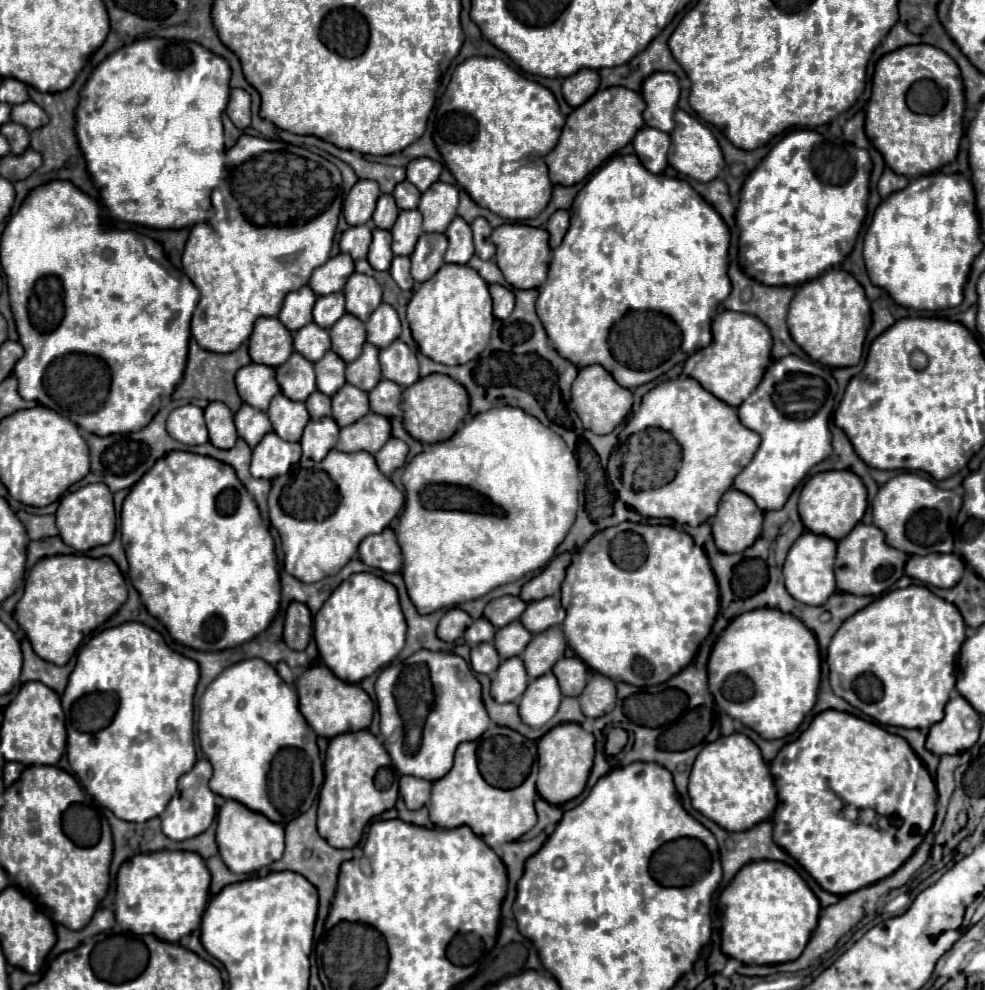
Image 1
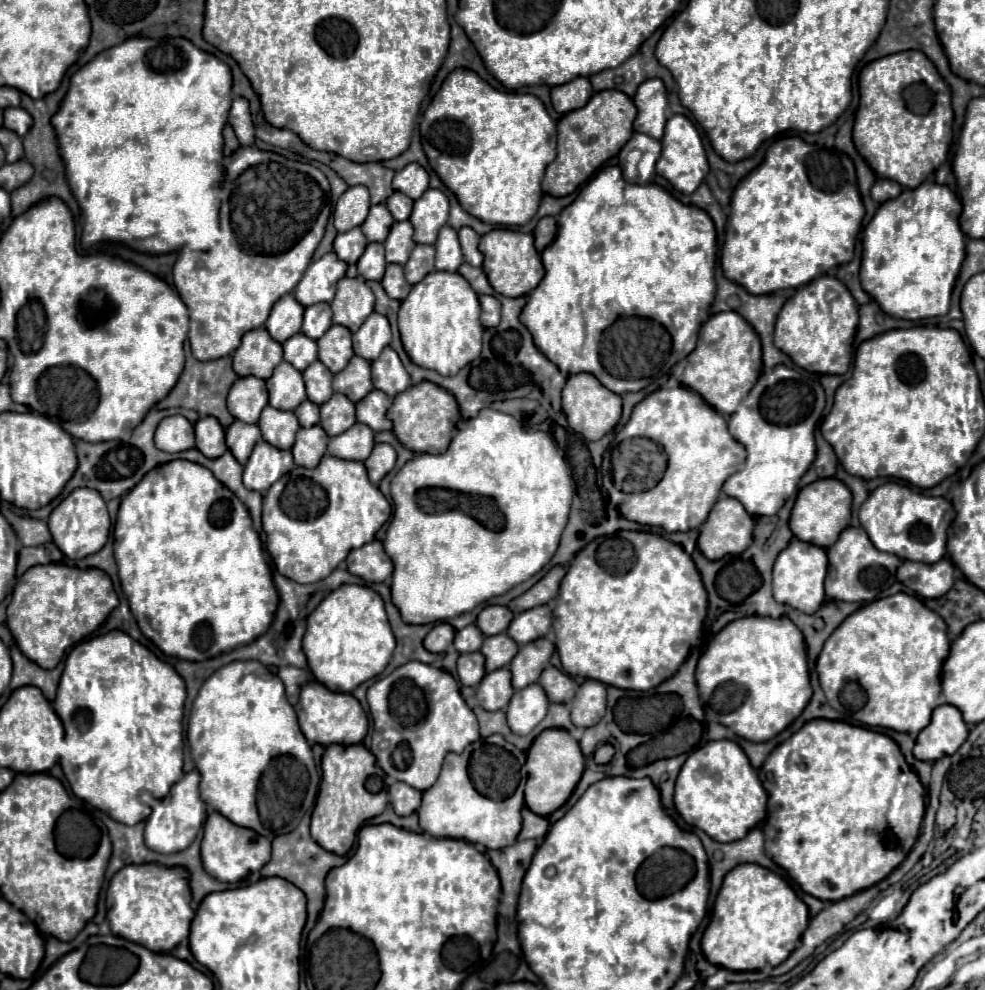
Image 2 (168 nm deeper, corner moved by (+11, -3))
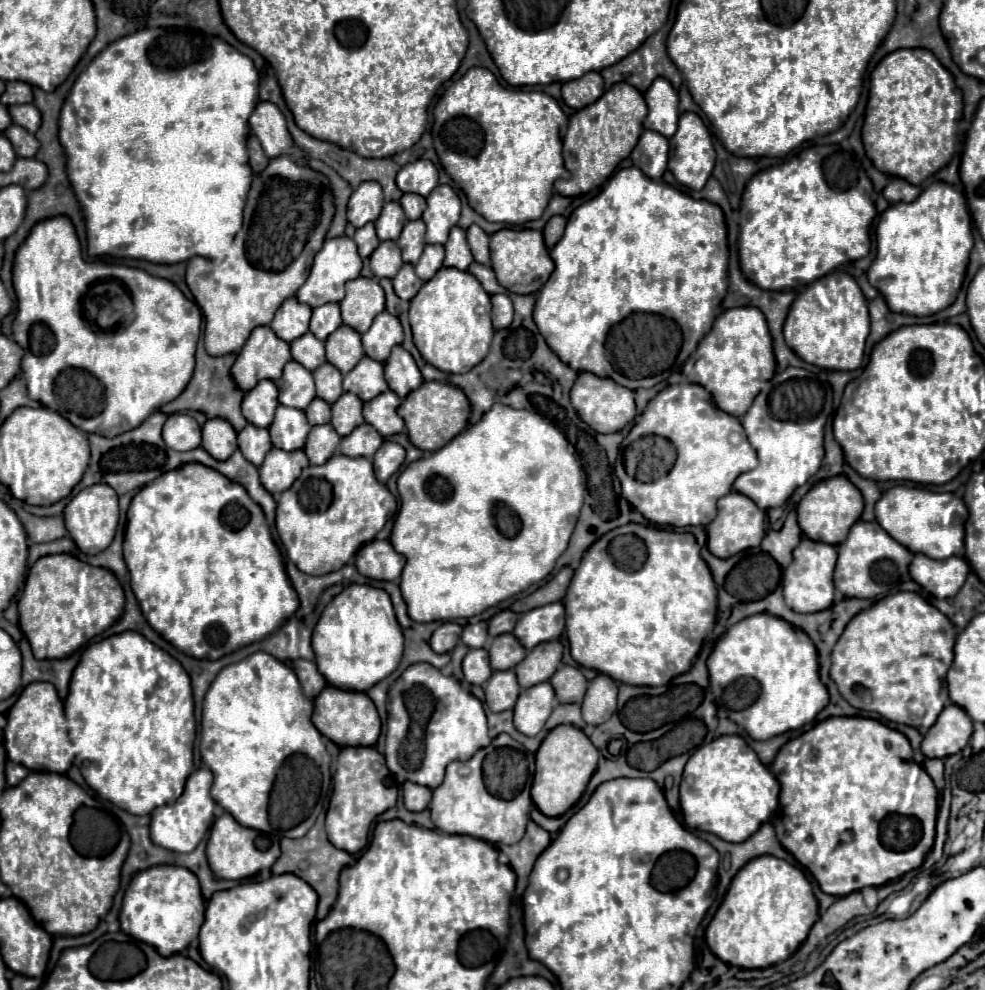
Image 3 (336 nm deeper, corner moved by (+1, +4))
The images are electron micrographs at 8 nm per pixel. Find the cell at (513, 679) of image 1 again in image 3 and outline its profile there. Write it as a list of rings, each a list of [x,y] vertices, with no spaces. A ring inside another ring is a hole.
[[[503,670],[503,672],[493,672],[487,686],[485,686],[485,696],[487,696],[487,706],[493,712],[503,712],[515,706],[517,696],[519,696],[519,686],[517,686],[517,676],[513,670]]]

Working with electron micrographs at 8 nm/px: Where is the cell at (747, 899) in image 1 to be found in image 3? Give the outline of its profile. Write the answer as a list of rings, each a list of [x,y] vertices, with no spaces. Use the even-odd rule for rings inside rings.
[[[761,856],[761,858],[753,858],[753,862],[747,862],[735,874],[723,904],[719,906],[711,924],[705,930],[705,938],[711,952],[717,958],[721,958],[725,964],[733,964],[741,968],[767,968],[781,960],[787,960],[805,942],[817,918],[819,918],[819,906],[805,874],[785,860],[779,860],[775,856]]]

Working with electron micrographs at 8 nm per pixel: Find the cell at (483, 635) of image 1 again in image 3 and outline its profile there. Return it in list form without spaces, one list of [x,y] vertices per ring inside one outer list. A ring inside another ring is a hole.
[[[477,622],[477,624],[467,624],[463,628],[463,634],[461,634],[461,640],[465,646],[469,648],[483,648],[485,642],[489,638],[489,632],[487,632],[487,622]]]

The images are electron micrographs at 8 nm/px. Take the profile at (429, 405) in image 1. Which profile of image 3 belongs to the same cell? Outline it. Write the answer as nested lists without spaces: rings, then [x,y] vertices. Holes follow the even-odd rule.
[[[423,382],[417,390],[413,390],[413,394],[407,394],[397,412],[405,420],[407,436],[413,442],[413,446],[433,452],[445,446],[453,436],[457,436],[467,426],[471,406],[461,388],[445,382]]]

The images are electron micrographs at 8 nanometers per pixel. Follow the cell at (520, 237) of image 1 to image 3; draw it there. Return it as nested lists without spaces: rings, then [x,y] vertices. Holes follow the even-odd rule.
[[[503,228],[491,236],[491,260],[497,280],[503,288],[515,294],[535,294],[547,282],[553,272],[553,260],[549,258],[549,250],[543,242],[543,234],[539,230],[529,228]]]

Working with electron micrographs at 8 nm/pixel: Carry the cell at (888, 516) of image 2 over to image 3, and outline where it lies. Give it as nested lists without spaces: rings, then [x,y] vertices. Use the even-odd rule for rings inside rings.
[[[893,486],[875,504],[875,518],[879,526],[913,554],[921,552],[929,558],[945,560],[951,556],[963,556],[963,524],[967,520],[967,506],[949,492],[931,492],[913,486]]]

